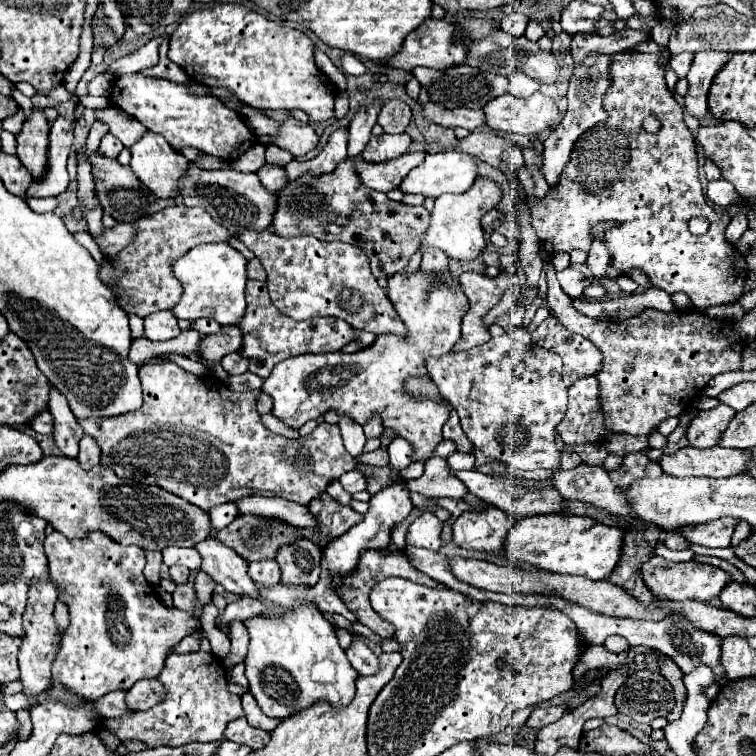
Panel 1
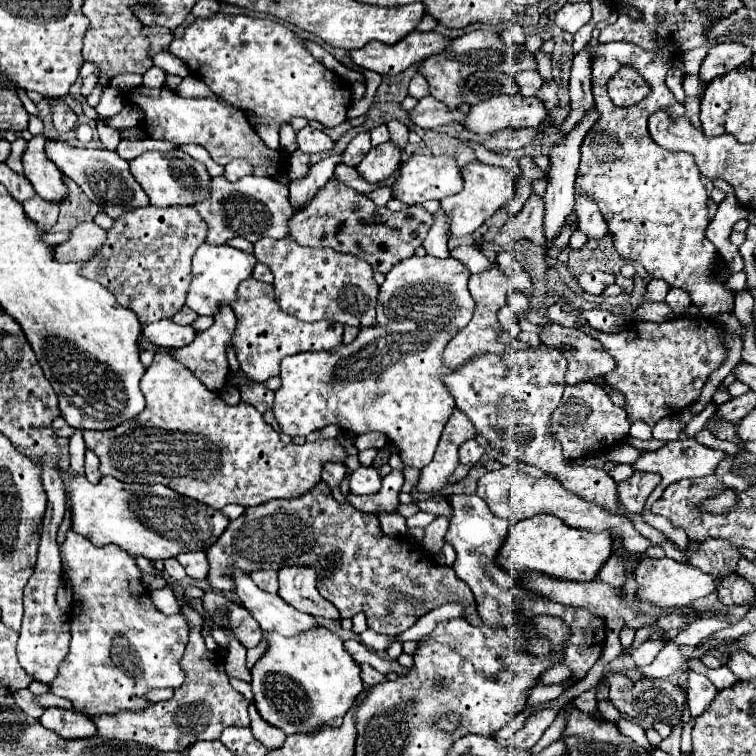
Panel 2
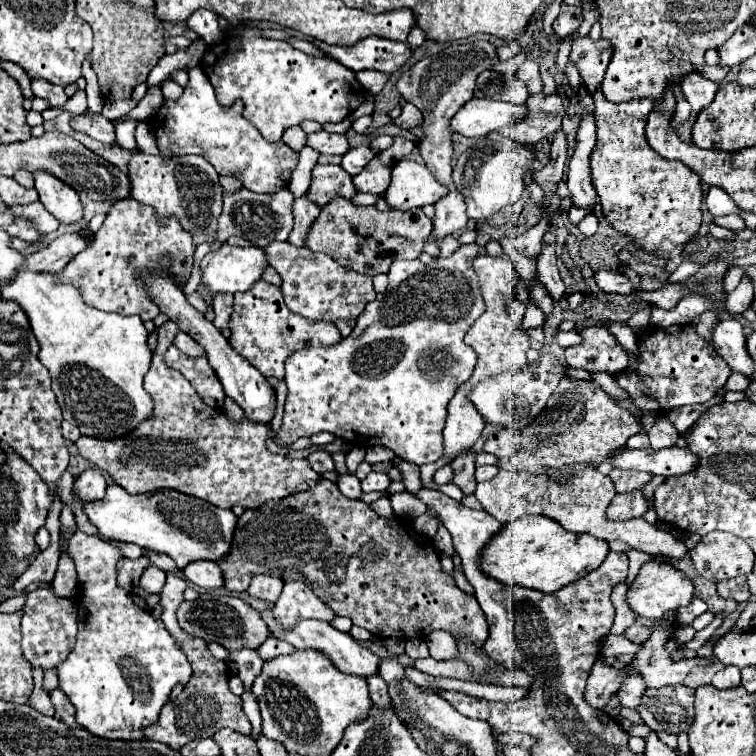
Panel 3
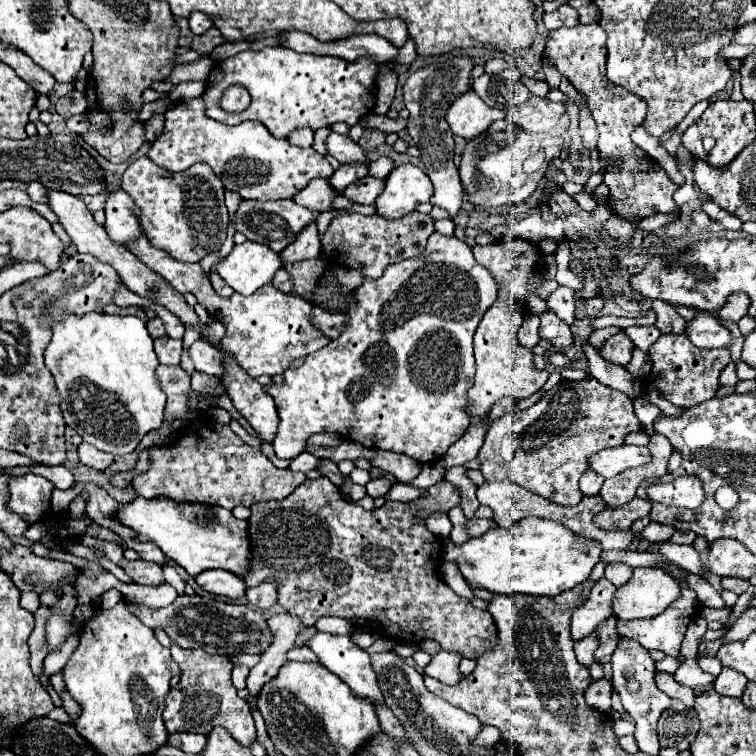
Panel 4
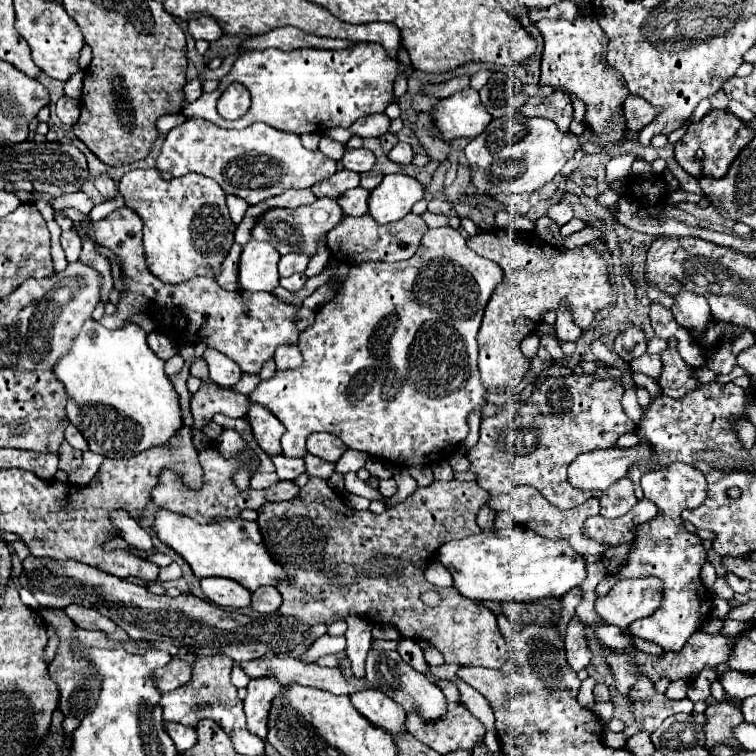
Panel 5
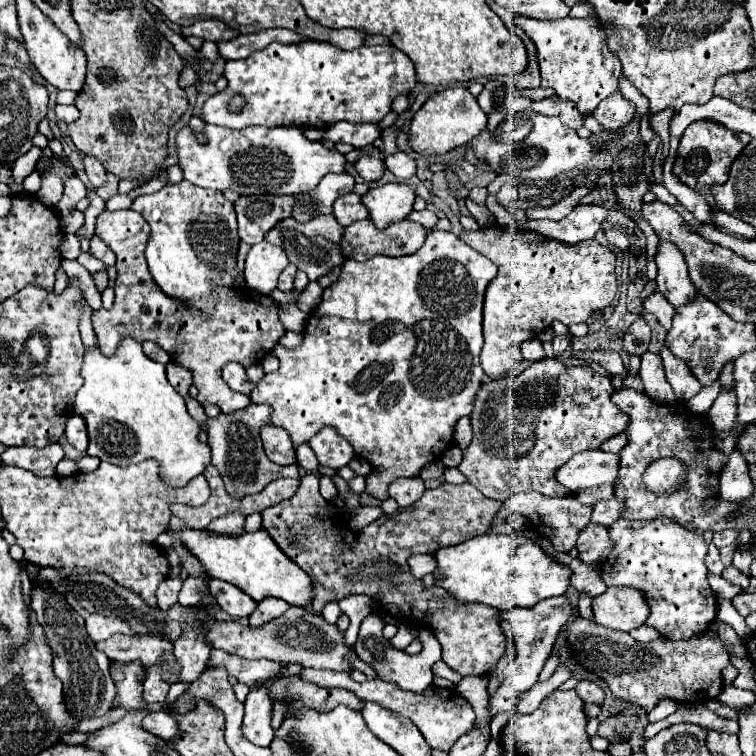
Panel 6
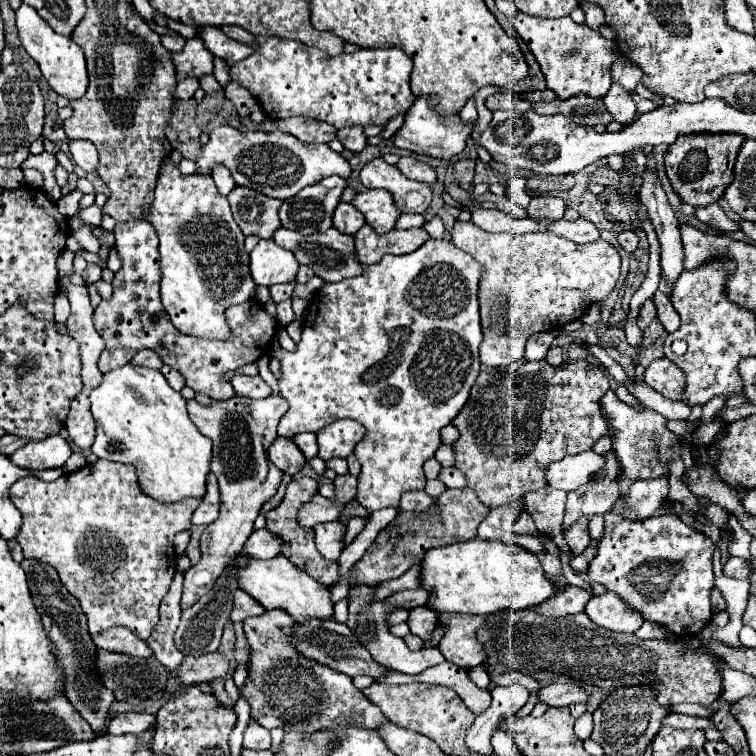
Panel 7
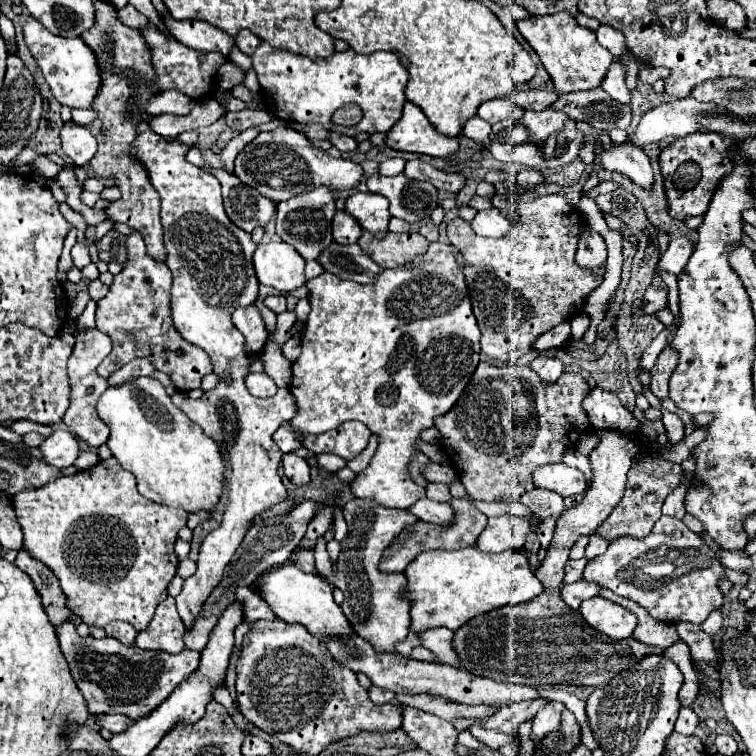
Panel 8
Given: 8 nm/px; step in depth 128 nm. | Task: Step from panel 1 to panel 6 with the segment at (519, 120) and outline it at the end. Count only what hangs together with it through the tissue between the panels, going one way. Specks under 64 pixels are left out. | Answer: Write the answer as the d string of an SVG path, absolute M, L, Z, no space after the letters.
M464 86L446 88L432 98L414 114L410 126L410 144L420 154L446 154L448 150L462 146L476 138L486 128L486 114L478 106L476 98Z

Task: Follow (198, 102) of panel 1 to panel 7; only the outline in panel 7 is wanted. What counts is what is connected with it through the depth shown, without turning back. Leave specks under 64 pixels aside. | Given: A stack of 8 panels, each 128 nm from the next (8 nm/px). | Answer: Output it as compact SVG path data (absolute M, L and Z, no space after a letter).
M218 126L212 130L206 146L200 148L196 158L196 172L210 176L214 166L226 166L238 186L252 188L270 198L288 200L298 194L302 188L318 184L322 178L338 174L342 178L350 176L350 164L342 154L334 152L328 144L306 144L292 134L274 130L274 132L240 132L230 126Z

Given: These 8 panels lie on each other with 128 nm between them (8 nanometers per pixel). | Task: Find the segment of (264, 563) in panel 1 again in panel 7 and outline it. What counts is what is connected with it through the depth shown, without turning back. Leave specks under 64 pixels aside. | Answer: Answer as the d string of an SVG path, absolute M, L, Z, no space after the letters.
M282 608L266 610L262 616L244 620L244 634L254 652L250 656L248 680L242 694L252 708L252 718L268 730L280 726L284 732L302 734L328 730L342 722L362 728L380 726L386 720L384 714L352 684L352 678L332 672L314 660L306 660L288 644L292 626L292 616Z

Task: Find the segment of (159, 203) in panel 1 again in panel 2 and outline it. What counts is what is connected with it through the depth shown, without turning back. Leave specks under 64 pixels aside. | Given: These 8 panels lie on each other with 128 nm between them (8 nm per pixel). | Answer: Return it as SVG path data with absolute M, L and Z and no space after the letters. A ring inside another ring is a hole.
M126 104L120 114L112 116L112 118L106 118L104 124L108 124L110 128L130 128L142 123L142 118L144 118L144 116L142 116L142 112L140 112L136 106ZM50 140L46 144L46 154L58 166L58 170L64 172L68 178L72 178L92 202L102 206L102 210L110 218L120 218L120 214L124 212L150 206L146 192L140 188L140 184L130 174L128 162L122 160L118 154L104 152L104 150L92 150L92 148L76 148L62 140Z

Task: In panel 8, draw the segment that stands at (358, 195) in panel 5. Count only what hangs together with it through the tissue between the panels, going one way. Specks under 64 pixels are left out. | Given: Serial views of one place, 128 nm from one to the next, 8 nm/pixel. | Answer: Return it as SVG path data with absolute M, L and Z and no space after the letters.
M338 210L334 214L332 232L334 232L334 240L338 244L352 244L352 242L356 242L360 238L362 228L358 226L356 218L352 218L346 210Z

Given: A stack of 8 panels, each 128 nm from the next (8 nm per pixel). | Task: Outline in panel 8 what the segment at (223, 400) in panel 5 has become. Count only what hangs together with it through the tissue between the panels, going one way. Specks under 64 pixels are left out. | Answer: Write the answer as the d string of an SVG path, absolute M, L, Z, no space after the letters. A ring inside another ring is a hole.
M132 230L132 234L126 236L124 244L128 250L126 264L122 272L114 276L108 294L102 300L98 300L96 326L100 332L106 332L110 336L114 348L112 354L104 358L104 362L98 366L96 372L102 378L108 378L112 372L128 364L128 360L134 360L136 356L146 356L156 370L170 374L180 392L200 388L202 378L212 372L212 360L202 348L188 344L172 324L170 298L168 298L172 286L172 274L168 266L148 256L144 238L136 230ZM246 306L246 308L238 308L232 314L232 324L244 334L246 342L244 342L244 352L248 352L250 356L256 356L262 352L266 338L268 338L268 330L260 318L258 308Z

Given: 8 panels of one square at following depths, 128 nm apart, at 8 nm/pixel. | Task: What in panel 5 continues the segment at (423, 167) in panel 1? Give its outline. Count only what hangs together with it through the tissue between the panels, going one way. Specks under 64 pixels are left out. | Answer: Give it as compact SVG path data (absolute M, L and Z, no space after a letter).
M388 174L370 194L370 214L380 224L404 218L410 208L424 198L424 184L414 176Z

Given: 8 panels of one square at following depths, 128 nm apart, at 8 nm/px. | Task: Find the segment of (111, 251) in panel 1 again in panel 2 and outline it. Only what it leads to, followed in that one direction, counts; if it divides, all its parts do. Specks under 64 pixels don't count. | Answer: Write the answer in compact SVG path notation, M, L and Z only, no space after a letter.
M78 224L72 230L72 238L56 248L56 256L60 256L60 260L92 260L92 256L96 256L96 252L104 246L106 238L108 232L98 224Z

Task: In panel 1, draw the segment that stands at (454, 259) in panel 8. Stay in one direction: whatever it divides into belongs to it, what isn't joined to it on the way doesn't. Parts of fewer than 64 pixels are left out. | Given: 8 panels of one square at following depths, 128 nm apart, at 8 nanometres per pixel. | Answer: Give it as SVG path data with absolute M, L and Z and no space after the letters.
M420 270L412 276L402 272L390 276L388 298L406 324L408 338L402 340L392 334L378 336L370 348L358 350L356 354L332 352L286 358L276 364L272 374L264 380L262 392L270 394L274 400L272 414L292 428L300 428L304 422L318 418L330 408L338 410L338 414L348 414L358 424L364 424L374 412L380 412L384 426L392 428L416 448L412 460L428 460L442 440L442 426L448 420L450 406L444 408L432 400L414 400L404 394L402 386L408 376L426 376L424 360L428 356L440 356L454 348L460 340L460 322L468 310L468 300L458 278L438 282L432 276L424 276Z

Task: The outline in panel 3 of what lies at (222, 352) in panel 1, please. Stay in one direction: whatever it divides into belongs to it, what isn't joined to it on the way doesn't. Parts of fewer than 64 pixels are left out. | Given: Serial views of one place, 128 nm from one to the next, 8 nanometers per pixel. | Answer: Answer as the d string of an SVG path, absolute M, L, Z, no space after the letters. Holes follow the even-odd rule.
M218 294L218 296L214 296L212 310L214 310L214 314L216 314L214 326L216 326L218 330L228 328L230 314L232 314L232 296L230 296L230 294ZM170 346L168 352L164 354L164 360L168 366L180 370L190 380L190 384L194 386L194 390L200 394L200 398L206 404L210 404L214 408L222 408L226 394L222 390L222 384L214 372L214 368L208 364L206 356L190 358L190 356L184 356L178 348Z

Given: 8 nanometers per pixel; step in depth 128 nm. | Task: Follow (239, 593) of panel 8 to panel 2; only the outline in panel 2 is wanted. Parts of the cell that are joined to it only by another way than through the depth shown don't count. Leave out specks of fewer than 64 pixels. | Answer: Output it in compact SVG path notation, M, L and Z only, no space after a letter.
M202 550L198 552L184 552L184 556L176 556L176 560L186 568L190 578L206 578L208 574L208 560Z

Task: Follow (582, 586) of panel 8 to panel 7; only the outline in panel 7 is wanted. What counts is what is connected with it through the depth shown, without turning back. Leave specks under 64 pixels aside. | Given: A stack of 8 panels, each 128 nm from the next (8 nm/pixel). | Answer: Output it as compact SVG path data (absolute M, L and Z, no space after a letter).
M568 586L562 594L552 596L548 602L542 602L542 604L536 606L534 610L536 610L540 616L546 616L546 618L560 618L560 616L584 612L588 600L590 600L590 594L588 594L586 590Z

